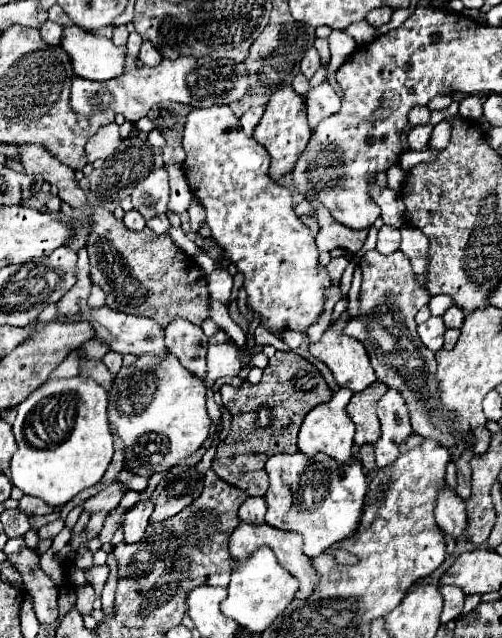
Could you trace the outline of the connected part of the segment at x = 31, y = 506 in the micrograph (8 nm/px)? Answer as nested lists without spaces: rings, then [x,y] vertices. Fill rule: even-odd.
[[[22,496],[22,498],[18,500],[18,510],[20,510],[20,512],[24,512],[28,518],[54,512],[54,508],[52,508],[52,506],[42,504],[42,500],[38,500],[38,498],[34,498],[34,496]]]

